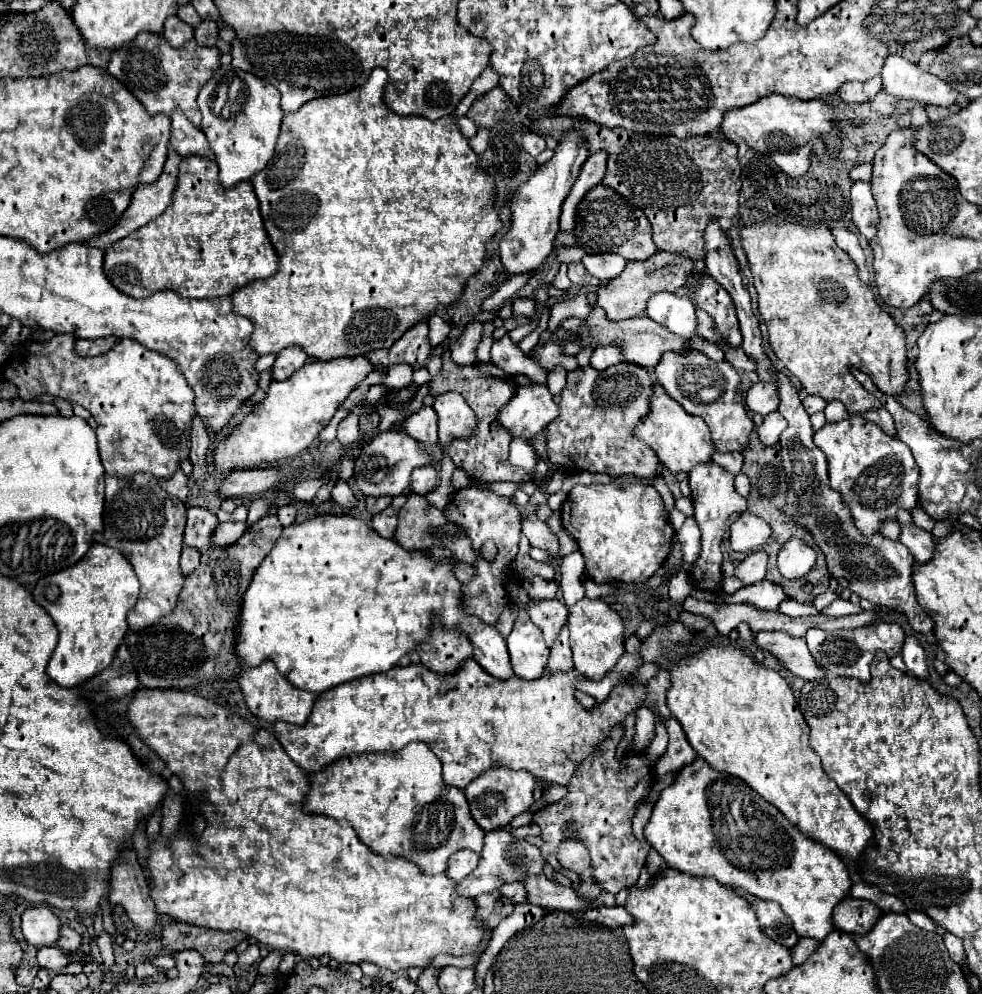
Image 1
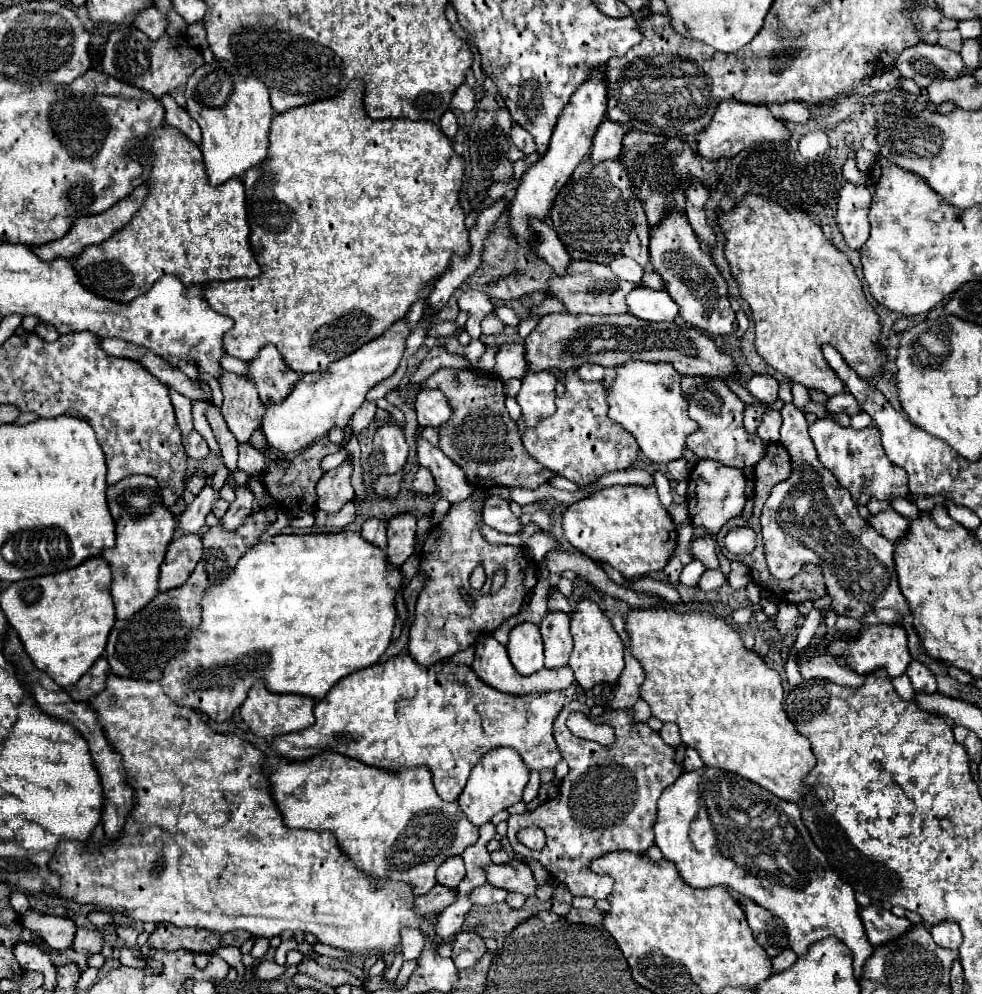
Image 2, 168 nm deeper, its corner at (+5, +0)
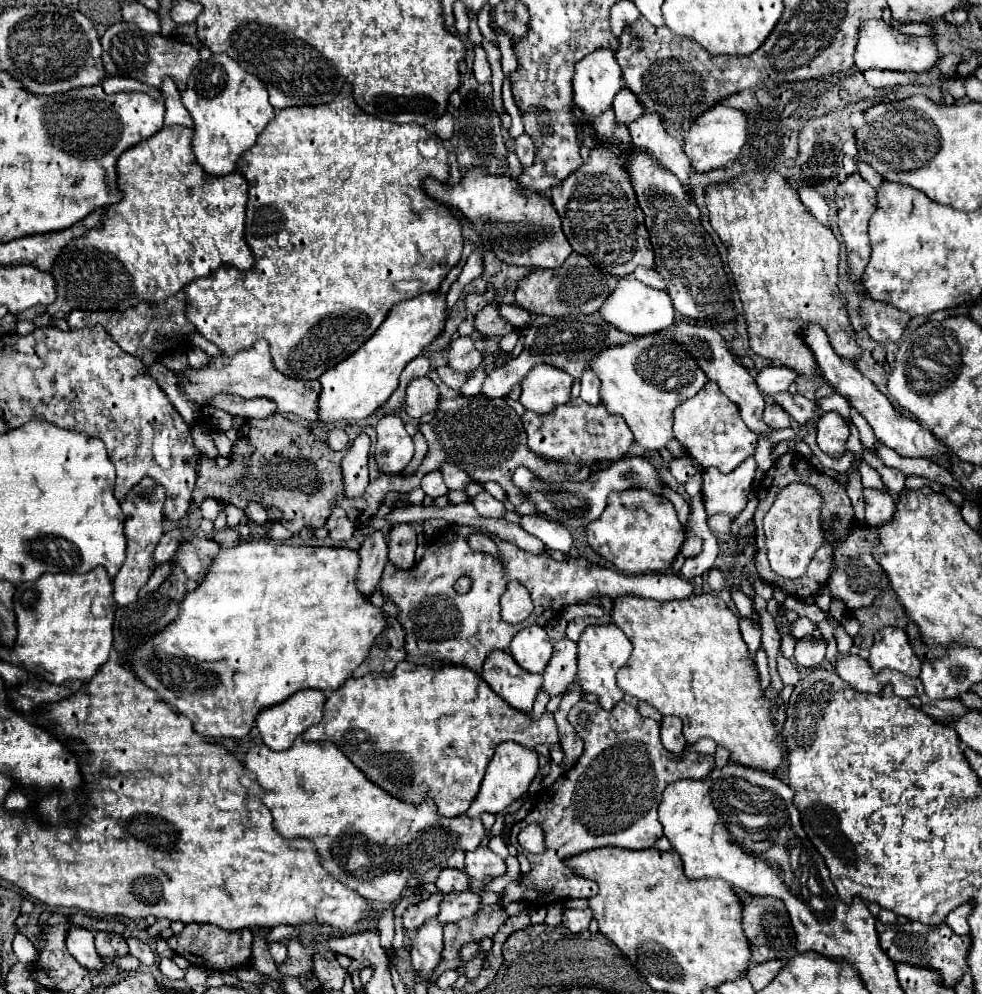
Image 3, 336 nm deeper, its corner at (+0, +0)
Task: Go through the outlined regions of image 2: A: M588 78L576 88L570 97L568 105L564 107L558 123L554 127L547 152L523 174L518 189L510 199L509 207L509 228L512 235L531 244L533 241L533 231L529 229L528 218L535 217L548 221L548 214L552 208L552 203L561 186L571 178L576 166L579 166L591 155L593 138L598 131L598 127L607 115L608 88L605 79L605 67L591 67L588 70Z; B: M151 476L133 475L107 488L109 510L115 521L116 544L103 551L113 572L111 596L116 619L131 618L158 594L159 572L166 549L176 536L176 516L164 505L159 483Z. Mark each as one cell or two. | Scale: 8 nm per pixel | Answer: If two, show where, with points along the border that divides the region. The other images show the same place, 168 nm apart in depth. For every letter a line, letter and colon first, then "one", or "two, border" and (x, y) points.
A: one
B: one

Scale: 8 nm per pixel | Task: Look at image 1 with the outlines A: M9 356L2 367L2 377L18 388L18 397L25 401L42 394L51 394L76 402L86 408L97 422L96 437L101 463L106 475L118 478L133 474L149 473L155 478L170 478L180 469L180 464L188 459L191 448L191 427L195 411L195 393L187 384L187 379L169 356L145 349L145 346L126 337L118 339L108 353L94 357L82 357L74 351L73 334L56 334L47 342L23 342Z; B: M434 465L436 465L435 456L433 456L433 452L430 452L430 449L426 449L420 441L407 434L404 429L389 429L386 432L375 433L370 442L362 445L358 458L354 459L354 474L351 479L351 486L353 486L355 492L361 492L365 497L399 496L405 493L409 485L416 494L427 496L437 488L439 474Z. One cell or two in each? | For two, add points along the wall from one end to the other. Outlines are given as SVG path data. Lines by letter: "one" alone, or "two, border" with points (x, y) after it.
A: one
B: two, border (433, 466), (422, 465), (416, 467), (411, 472), (410, 484)

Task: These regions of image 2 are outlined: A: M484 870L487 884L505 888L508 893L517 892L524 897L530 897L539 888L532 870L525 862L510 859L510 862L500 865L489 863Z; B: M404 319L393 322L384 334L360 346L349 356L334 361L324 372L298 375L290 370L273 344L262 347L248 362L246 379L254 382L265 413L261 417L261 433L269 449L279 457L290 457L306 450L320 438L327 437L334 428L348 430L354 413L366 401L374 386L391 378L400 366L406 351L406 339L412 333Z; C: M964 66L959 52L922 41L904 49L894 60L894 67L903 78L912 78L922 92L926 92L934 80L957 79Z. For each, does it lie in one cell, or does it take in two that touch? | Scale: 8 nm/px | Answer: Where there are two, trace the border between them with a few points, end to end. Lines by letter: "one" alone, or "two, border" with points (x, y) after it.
A: one
B: two, border (301, 375), (282, 401), (273, 402), (268, 399), (262, 404)
C: one

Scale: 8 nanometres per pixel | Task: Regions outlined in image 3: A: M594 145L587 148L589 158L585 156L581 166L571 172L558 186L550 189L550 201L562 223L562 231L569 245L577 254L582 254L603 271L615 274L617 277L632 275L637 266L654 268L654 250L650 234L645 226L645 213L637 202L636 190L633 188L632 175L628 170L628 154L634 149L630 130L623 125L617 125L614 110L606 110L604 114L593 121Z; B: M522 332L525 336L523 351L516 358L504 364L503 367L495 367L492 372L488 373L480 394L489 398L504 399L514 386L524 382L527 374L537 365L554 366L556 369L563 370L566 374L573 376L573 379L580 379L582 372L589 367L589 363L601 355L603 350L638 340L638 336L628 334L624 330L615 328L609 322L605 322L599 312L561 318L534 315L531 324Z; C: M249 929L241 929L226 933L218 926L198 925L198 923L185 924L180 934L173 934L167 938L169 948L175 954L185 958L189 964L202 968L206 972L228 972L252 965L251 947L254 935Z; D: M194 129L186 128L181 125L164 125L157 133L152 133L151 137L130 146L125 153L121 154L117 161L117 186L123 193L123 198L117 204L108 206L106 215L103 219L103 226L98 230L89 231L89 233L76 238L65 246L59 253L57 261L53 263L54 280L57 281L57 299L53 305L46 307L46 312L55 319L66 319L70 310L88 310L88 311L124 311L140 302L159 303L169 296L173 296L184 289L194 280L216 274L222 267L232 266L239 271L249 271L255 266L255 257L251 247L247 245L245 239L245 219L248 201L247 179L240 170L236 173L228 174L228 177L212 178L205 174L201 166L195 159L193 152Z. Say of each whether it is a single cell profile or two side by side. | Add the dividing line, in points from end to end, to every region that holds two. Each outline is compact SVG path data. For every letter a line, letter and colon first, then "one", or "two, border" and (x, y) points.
A: one
B: one
C: one
D: one

